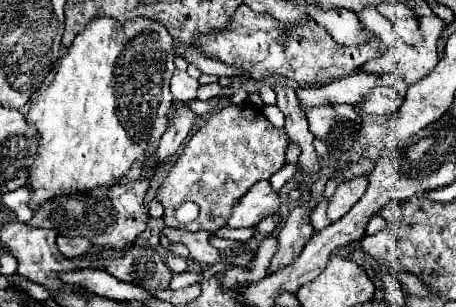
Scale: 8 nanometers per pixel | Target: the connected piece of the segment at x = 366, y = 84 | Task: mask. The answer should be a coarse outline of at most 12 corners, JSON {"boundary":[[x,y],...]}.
{"boundary":[[354,72],[296,90],[300,110],[358,104],[376,76]]}

